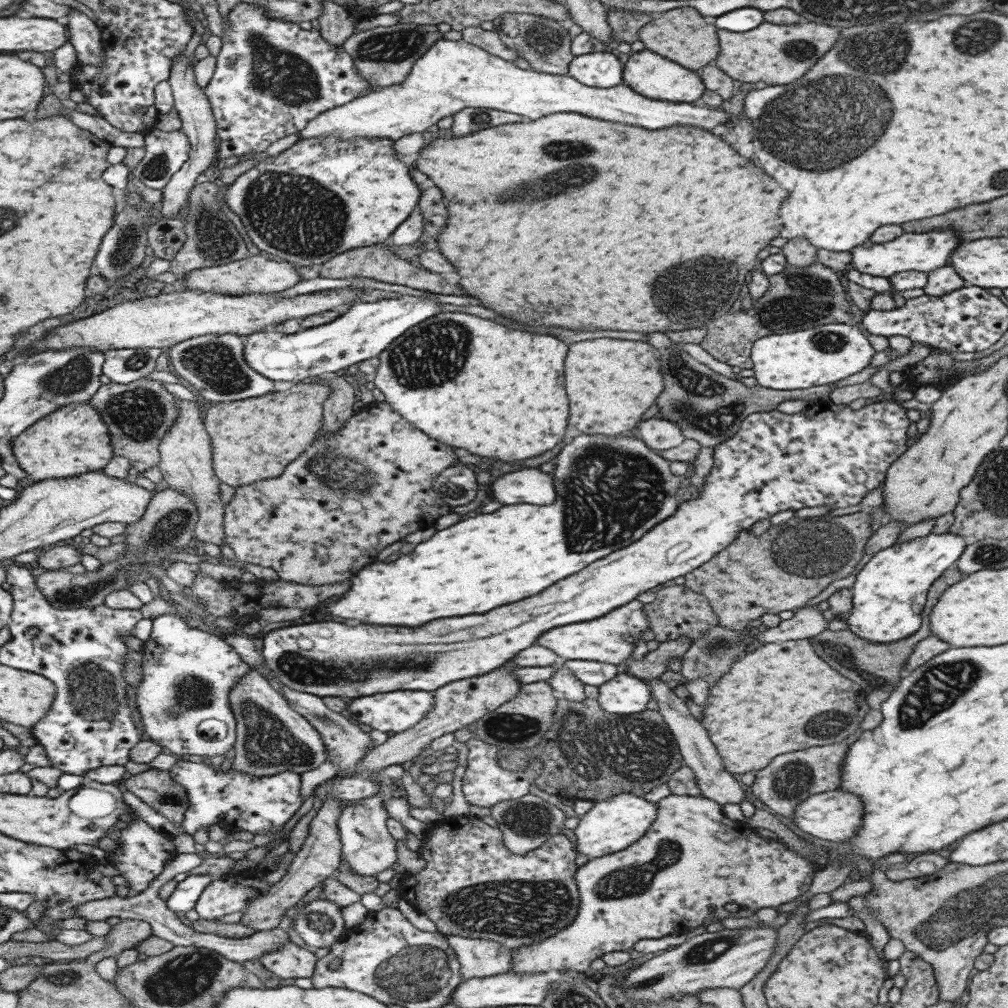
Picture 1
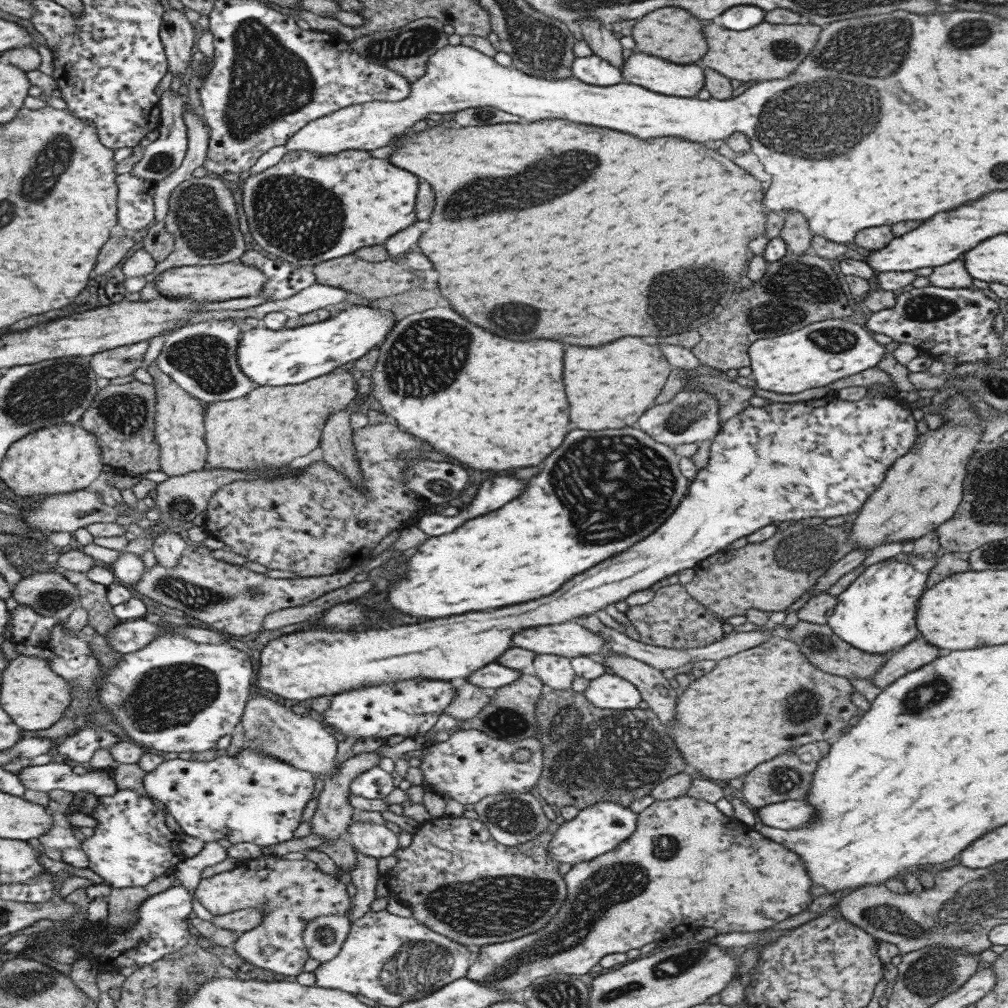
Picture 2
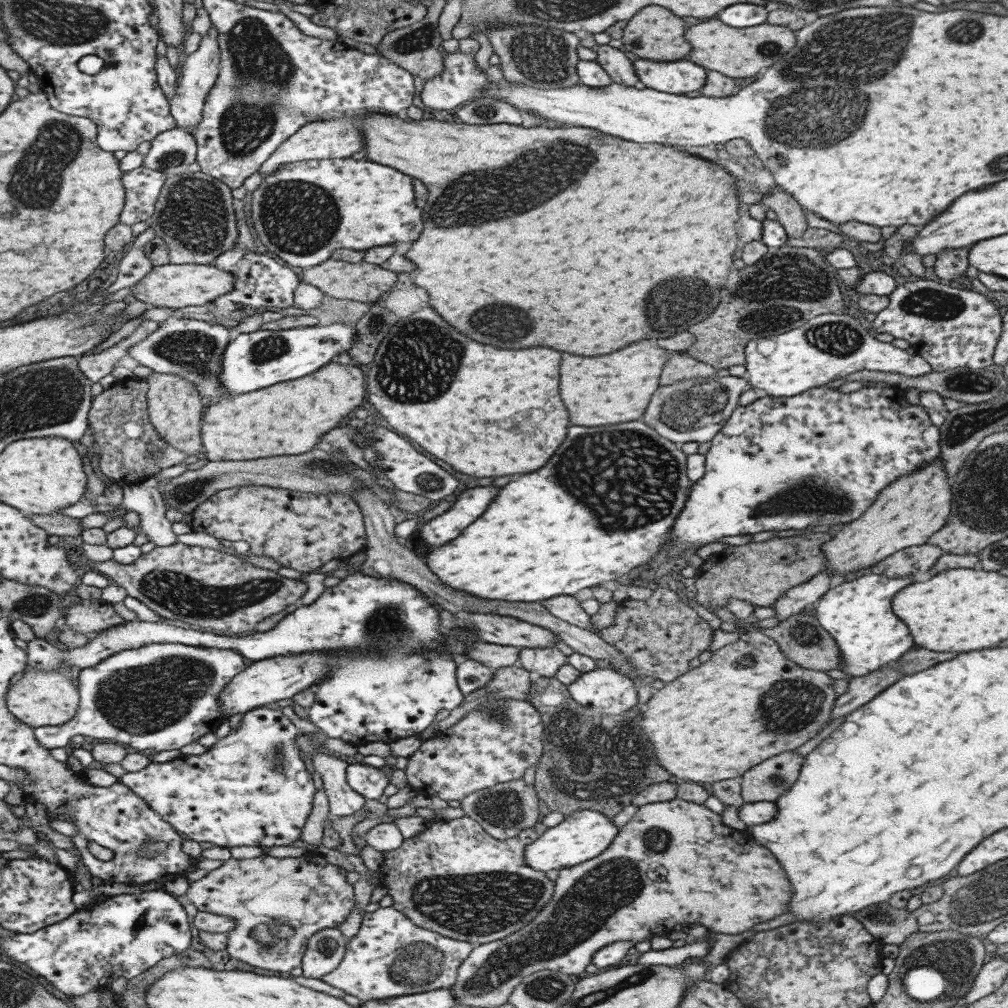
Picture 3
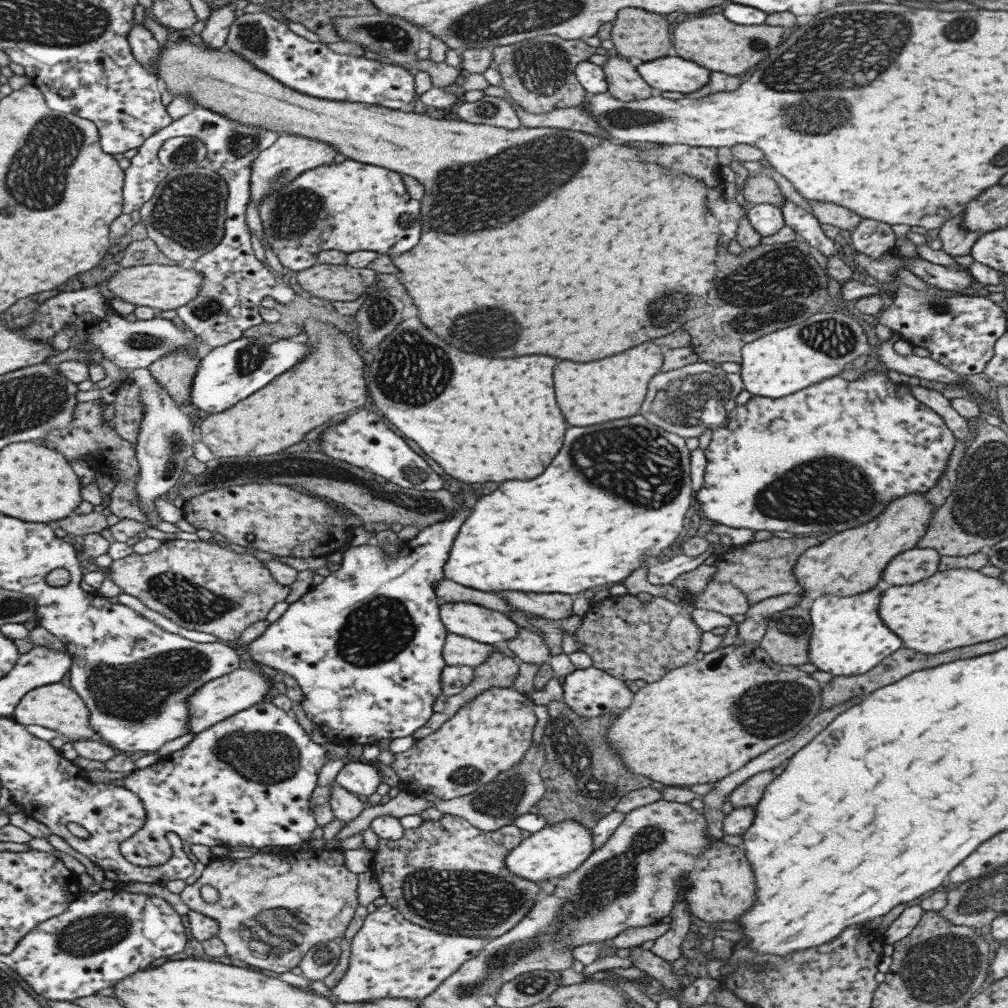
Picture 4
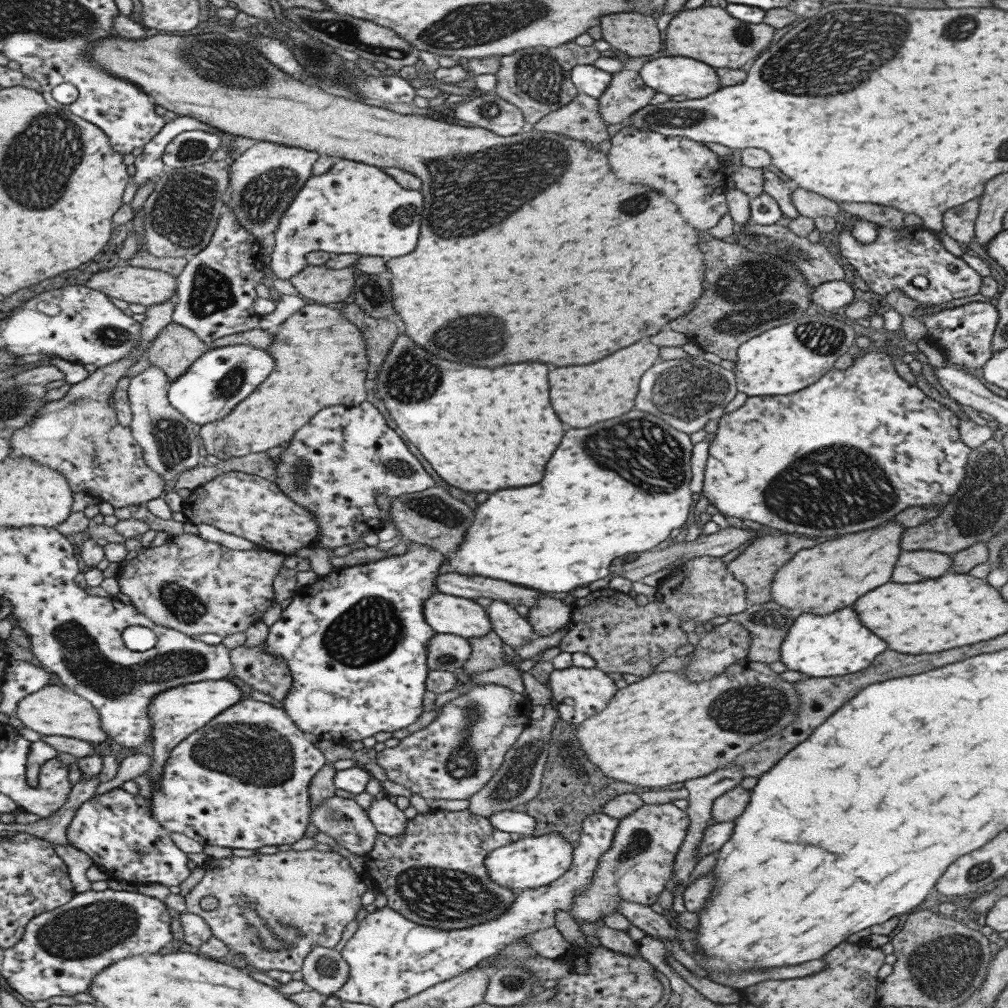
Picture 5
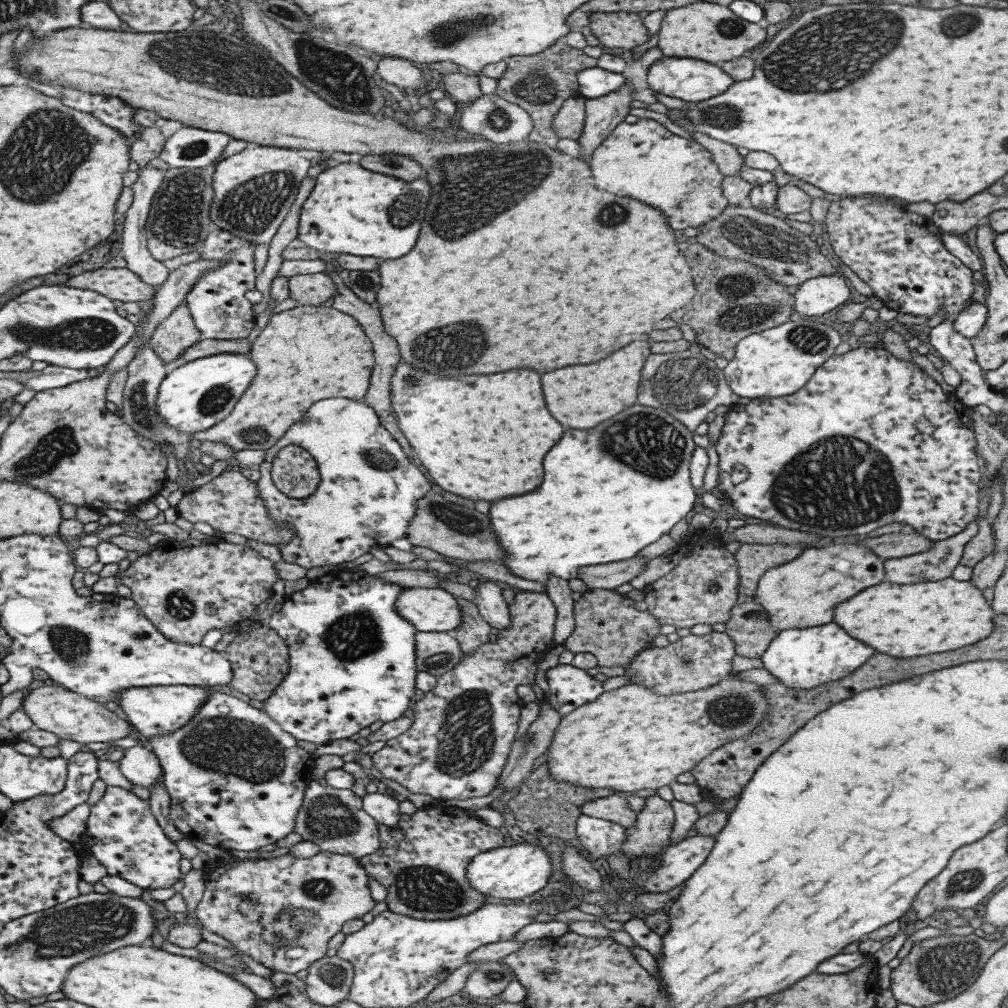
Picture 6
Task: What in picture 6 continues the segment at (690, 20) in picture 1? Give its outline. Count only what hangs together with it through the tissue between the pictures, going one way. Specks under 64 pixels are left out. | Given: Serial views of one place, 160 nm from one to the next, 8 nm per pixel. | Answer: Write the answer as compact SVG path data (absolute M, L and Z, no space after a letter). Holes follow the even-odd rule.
M600 12L587 17L591 34L607 48L622 48L628 53L649 39L642 18L637 13Z

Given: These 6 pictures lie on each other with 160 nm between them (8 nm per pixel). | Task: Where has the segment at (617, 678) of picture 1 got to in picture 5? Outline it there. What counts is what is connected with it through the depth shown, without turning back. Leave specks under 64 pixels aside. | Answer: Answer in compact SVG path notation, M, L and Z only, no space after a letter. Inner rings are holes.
M571 665L563 670L553 669L547 682L549 682L549 689L551 689L550 700L558 712L558 718L564 720L567 724L575 725L605 708L611 696L618 690L614 684L614 680L609 678L607 673L595 667L577 668Z

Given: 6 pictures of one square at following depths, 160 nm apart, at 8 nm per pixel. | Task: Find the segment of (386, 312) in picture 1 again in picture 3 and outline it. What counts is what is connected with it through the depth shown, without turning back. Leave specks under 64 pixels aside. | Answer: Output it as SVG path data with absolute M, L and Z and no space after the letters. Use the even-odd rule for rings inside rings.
M341 323L304 326L289 330L258 329L240 333L231 339L222 352L218 382L230 396L253 392L277 383L300 379L336 360L338 353L347 352L356 341L356 330Z

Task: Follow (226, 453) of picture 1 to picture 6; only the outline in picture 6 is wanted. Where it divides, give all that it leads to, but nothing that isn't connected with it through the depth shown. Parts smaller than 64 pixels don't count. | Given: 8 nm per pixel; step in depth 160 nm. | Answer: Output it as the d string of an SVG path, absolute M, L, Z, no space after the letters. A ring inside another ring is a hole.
M303 306L283 310L271 315L267 324L250 343L247 357L255 367L252 381L247 385L233 409L221 422L205 431L193 433L190 440L225 444L233 452L240 450L267 451L284 436L285 432L305 416L305 410L317 400L341 396L341 398L363 400L368 387L368 378L374 365L374 356L369 339L363 334L361 325L352 317L333 307Z

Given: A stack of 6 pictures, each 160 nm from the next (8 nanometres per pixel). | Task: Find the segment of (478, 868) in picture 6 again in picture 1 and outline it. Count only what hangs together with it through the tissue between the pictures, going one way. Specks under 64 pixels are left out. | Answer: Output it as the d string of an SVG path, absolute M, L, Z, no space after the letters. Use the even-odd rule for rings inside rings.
M632 793L608 796L601 801L593 802L593 806L578 817L577 826L573 831L574 850L589 859L611 854L627 848L649 828L656 815L656 803L645 800L642 796Z

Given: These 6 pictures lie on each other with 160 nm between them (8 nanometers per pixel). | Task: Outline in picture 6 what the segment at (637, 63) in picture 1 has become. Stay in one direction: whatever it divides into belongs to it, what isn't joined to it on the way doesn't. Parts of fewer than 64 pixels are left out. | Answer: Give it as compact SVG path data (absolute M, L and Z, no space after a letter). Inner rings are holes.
M662 57L653 62L647 69L646 83L652 92L669 96L671 99L685 100L685 102L701 102L724 93L734 80L721 68L689 57Z

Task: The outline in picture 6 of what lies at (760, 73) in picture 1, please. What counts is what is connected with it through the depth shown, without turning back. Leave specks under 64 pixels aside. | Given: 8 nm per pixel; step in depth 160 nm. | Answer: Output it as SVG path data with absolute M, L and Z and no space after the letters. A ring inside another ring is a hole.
M699 1L664 12L657 32L656 47L663 57L689 57L713 64L733 60L743 52L756 48L763 40L765 28L733 16L727 5Z

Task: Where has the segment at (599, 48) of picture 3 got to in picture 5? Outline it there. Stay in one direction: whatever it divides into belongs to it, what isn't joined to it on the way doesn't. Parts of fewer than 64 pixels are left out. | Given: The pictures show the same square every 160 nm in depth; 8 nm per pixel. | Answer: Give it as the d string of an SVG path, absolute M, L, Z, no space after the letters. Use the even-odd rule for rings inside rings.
M624 66L611 76L607 88L596 98L597 112L605 125L624 123L656 93L641 80L639 73L625 70Z

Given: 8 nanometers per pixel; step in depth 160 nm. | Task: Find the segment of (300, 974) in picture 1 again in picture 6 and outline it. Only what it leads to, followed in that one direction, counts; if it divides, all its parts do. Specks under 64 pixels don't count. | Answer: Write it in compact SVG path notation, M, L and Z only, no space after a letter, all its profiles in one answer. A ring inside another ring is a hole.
M320 851L309 858L297 858L288 853L279 857L269 857L268 859L257 859L254 861L251 861L251 858L238 858L236 863L231 861L231 864L227 864L227 866L219 866L219 871L217 871L217 866L215 866L213 872L209 872L209 874L203 878L204 890L202 893L202 901L197 904L193 913L195 914L195 921L199 922L202 928L231 943L235 952L248 956L272 972L283 972L285 974L295 975L295 973L307 969L313 962L325 957L325 950L327 950L326 944L329 942L329 938L337 934L337 932L340 932L345 922L348 920L361 919L366 912L370 912L375 906L376 902L371 899L370 892L367 889L367 877L368 875L365 869L358 863L358 859L354 859L349 855L325 851Z

